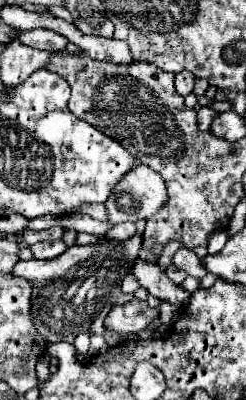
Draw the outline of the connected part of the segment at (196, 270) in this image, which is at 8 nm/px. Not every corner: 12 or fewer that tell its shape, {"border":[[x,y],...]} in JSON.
{"border":[[179,249],[173,265],[187,275],[203,279],[207,271],[191,249]]}

